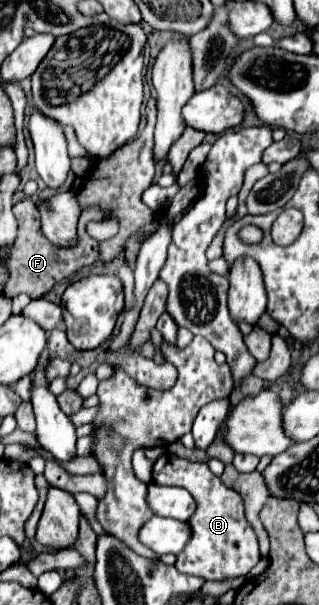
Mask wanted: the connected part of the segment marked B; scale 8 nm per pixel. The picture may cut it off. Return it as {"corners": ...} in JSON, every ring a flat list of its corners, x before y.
{"corners":[[163,453,153,465,153,481,157,485,183,487,197,503,193,517,189,517,187,521,189,529,193,529,193,535,185,545,185,551,177,555,175,561,175,569,179,573,197,575,205,581,219,581,227,577,247,575,259,562,259,544,244,515,241,495,225,487,221,479,209,471,207,463,189,463,173,453]]}

